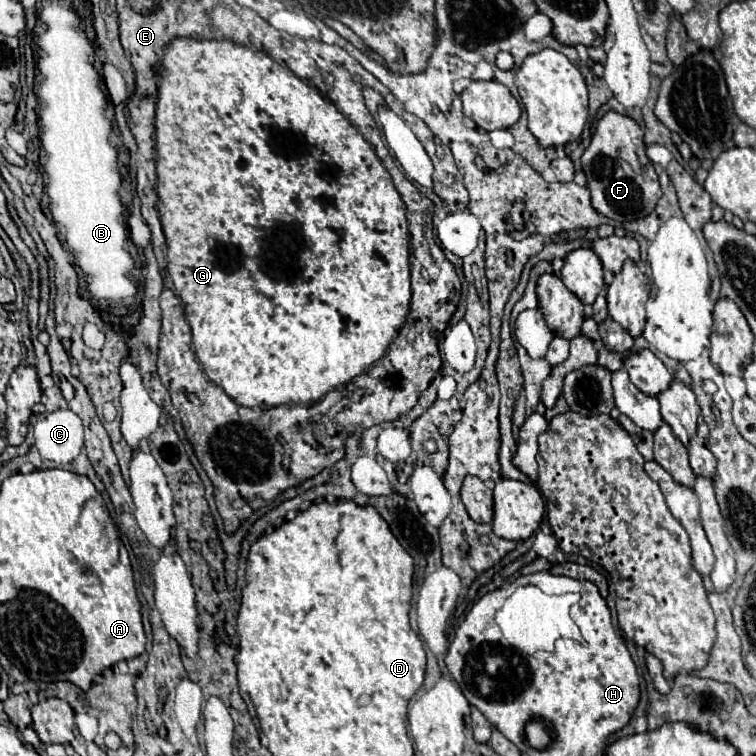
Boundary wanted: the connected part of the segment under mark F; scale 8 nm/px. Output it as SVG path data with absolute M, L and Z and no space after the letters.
M609 111L599 119L591 145L581 157L593 209L617 223L647 217L663 195L653 163L645 155L643 137L643 129L631 117Z

